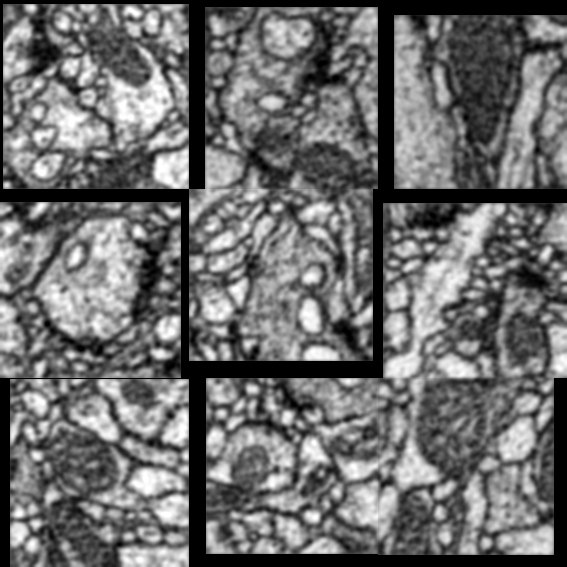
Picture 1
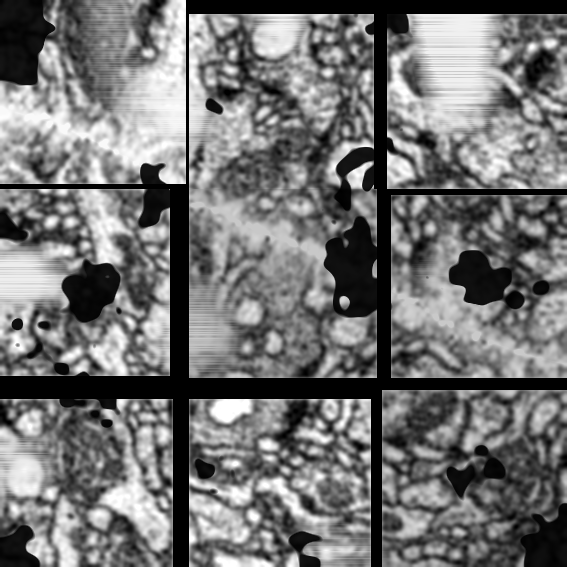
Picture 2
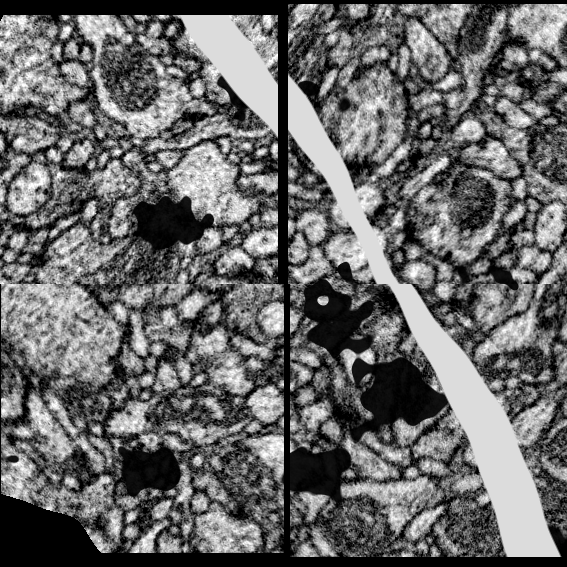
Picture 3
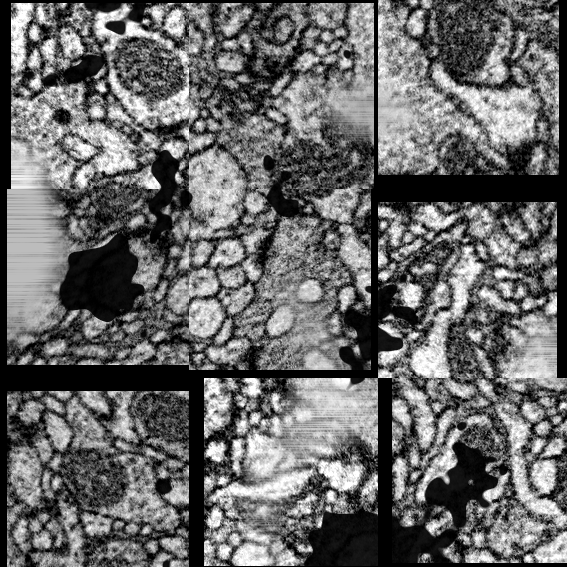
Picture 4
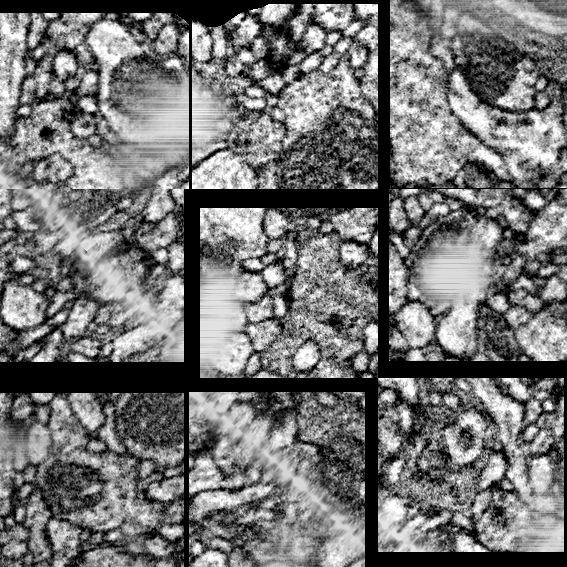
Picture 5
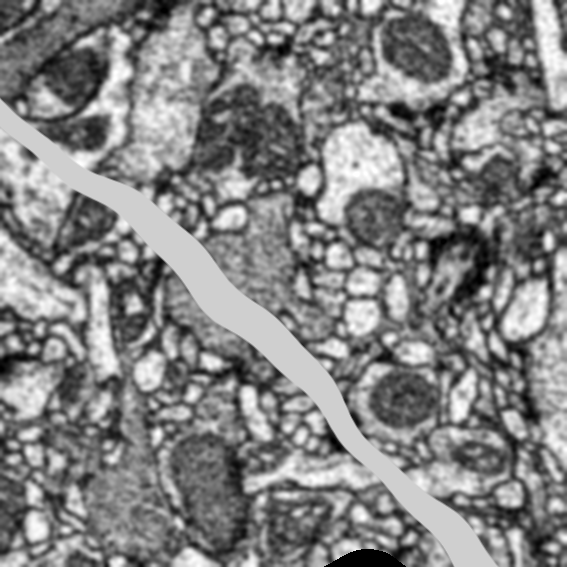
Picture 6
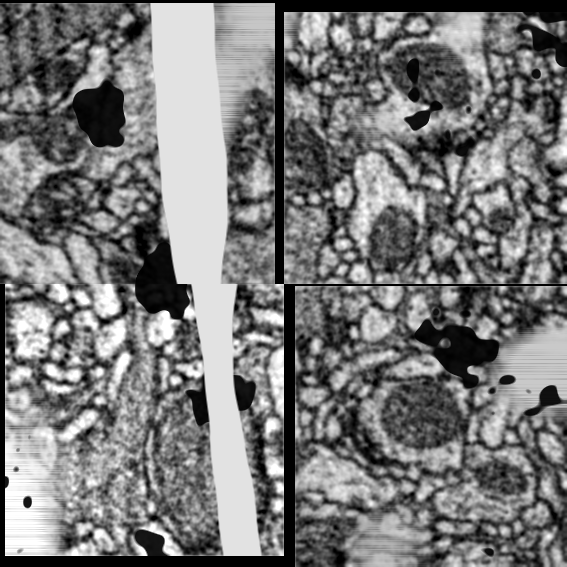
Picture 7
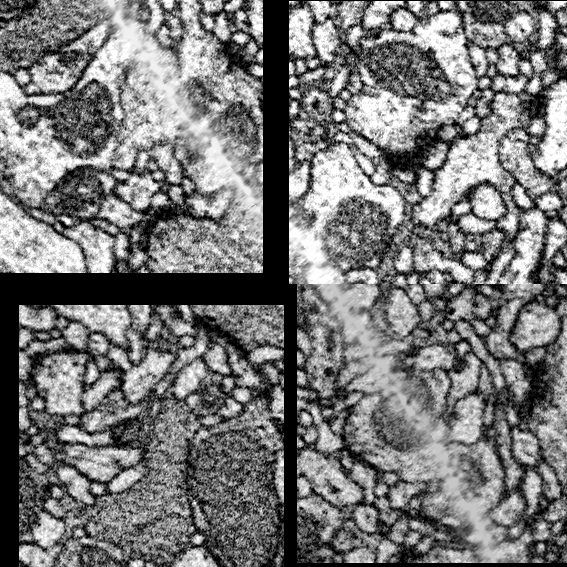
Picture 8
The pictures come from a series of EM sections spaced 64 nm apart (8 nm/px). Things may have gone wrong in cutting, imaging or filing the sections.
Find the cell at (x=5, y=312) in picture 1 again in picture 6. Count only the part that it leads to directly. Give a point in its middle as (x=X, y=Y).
(x=526, y=311)

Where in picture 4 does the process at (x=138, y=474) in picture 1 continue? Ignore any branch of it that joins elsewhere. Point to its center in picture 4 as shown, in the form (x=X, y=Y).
(x=180, y=492)

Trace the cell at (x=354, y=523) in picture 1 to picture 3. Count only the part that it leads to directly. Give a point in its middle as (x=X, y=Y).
(x=444, y=440)

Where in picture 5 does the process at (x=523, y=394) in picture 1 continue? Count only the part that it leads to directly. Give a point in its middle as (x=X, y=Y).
(x=515, y=389)

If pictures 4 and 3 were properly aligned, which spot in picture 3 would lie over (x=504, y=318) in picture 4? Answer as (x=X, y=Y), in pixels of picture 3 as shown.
(x=190, y=484)

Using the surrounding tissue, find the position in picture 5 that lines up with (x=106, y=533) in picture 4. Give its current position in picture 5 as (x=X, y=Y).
(x=76, y=538)

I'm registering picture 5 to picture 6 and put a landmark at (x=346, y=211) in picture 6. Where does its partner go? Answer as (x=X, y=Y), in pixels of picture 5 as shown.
(x=243, y=249)

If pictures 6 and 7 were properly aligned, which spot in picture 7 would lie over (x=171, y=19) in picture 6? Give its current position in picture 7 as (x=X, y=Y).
(x=144, y=24)

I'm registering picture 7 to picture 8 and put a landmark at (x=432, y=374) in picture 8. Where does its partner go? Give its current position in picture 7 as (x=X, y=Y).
(x=451, y=385)

